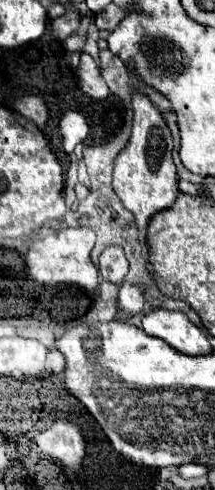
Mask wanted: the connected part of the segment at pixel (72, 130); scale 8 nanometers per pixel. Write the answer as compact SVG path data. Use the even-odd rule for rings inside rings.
M66 111L60 119L60 131L62 131L62 145L66 153L72 153L78 143L82 143L88 135L88 123L86 117L78 111Z

